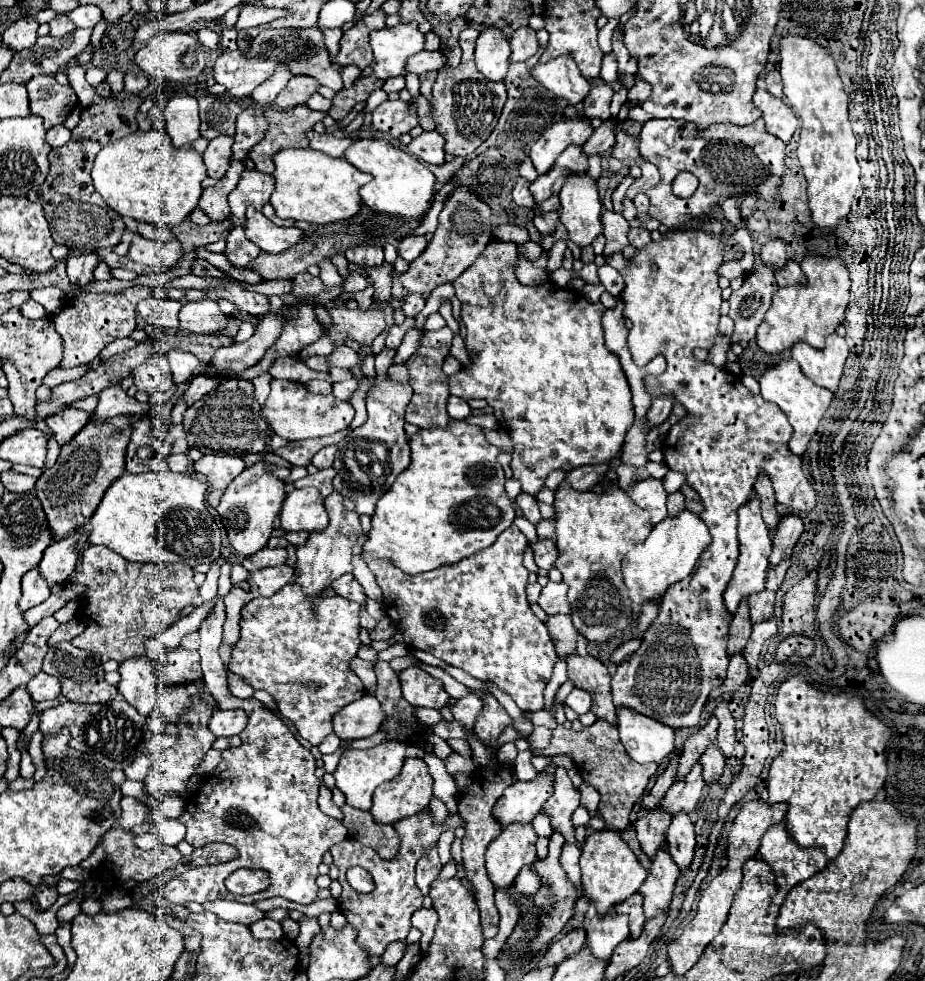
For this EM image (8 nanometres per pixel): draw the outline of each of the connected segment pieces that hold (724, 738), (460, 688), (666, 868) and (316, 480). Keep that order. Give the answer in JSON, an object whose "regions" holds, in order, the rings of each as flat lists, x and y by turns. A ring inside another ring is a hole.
{"regions":[[[720,703,716,709,714,709,714,715,718,717,720,721,720,729,718,729,718,747,722,749,722,753,726,757,732,755,732,749,734,749,734,743,736,743,736,727,734,727,734,717,732,713,728,711,726,703]],[[422,662,418,663,418,667,440,680,450,697,458,699,472,694,471,690,468,687,456,681,441,668,426,665]],[[662,849,656,861,652,861,648,877,644,879,640,887,640,893,644,897,646,919,656,917,658,913,668,913,668,905,672,901,676,879,678,879,676,863,672,861,672,857,668,857,666,849]],[[324,469,324,471,318,471,316,475,306,475,304,479,298,479,294,483,296,489,302,489,302,487,316,487,322,495,322,499,326,499,334,489,332,489,332,477,336,475,334,469]]]}

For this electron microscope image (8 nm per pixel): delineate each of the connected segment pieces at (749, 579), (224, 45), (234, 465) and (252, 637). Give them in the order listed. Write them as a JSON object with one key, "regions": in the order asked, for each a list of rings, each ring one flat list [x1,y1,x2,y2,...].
{"regions":[[[752,495,752,499,742,505,738,509,738,539,740,539,740,557,738,557,738,565,734,569,734,575,724,591,724,603,726,609,734,615,736,607,740,605,742,599,756,595,764,589,764,581,766,581,766,573,768,573,768,557,770,557,770,533,762,521,762,513,760,513,760,503,756,501,756,495]],[[221,17,214,19,213,22,221,28,222,38,220,41,220,50,226,53,236,50,238,48,237,31,235,30,234,26,226,27,223,25]],[[204,455,194,463,194,469,202,473,208,481,210,495,208,503,210,507,216,507,224,489,230,485,230,481,244,471,242,457,220,457,220,455]],[[296,583,286,585,280,593,264,599,252,599,242,607,240,617,240,639,232,645,228,671,244,677,254,689,268,691,282,713,282,717,292,719,300,735,312,745,320,745,322,739,332,733,334,715,364,695,364,683,350,669,350,661,356,657,358,639,358,613,360,605,348,601,340,595,322,597,320,601,308,601]]]}

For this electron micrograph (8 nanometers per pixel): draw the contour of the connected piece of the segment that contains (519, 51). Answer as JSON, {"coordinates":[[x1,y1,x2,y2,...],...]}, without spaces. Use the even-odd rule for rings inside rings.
{"coordinates":[[532,27,516,29,516,33,510,37,510,47,512,47,510,61,526,61,526,59,530,59,538,51,536,31]]}

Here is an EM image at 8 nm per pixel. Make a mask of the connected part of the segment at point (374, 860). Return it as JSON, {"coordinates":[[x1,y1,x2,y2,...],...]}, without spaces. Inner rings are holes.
{"coordinates":[[428,809,416,817,408,817,408,821,398,821,394,825,394,829,400,835,402,847,398,851,398,855,390,861,378,857,378,853,366,845,360,845,356,839,348,837,336,845,330,847,330,853,334,857,336,867,340,869,340,877,338,881,342,883,342,895,336,899,338,901,338,909,344,913,344,917,348,919,348,923,358,931,358,945,370,955,370,957,380,957,384,953,384,949,394,943,394,941,404,941,412,923,410,917,414,911,418,911,422,907,422,893,420,889,416,889,414,883,414,867,416,861,426,853,428,845,436,843,436,835,440,835,446,829,456,829,460,827,462,821,458,815,450,815,448,823,440,825,440,829,436,829,436,825,432,825,432,821,428,821],[348,867,362,867,366,869,376,887,370,893,358,893,356,889,350,887,348,879,346,879,346,871]]}

